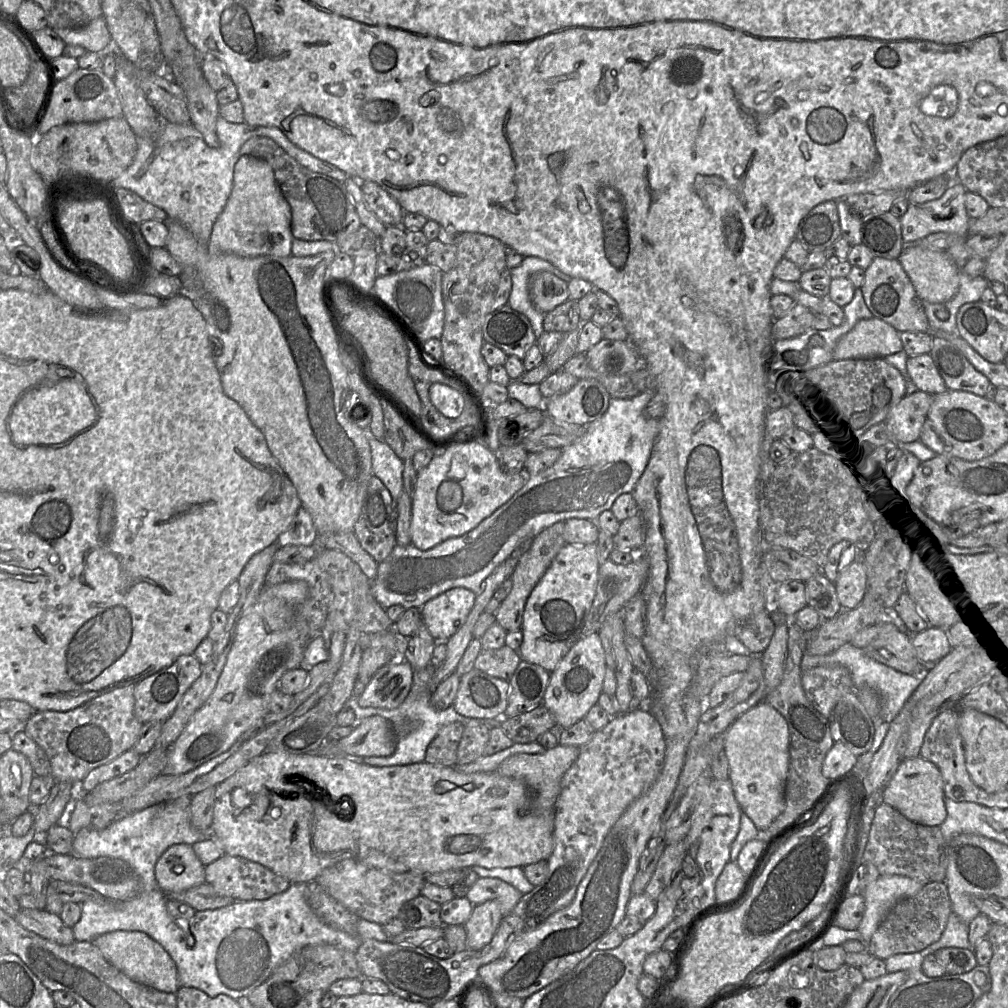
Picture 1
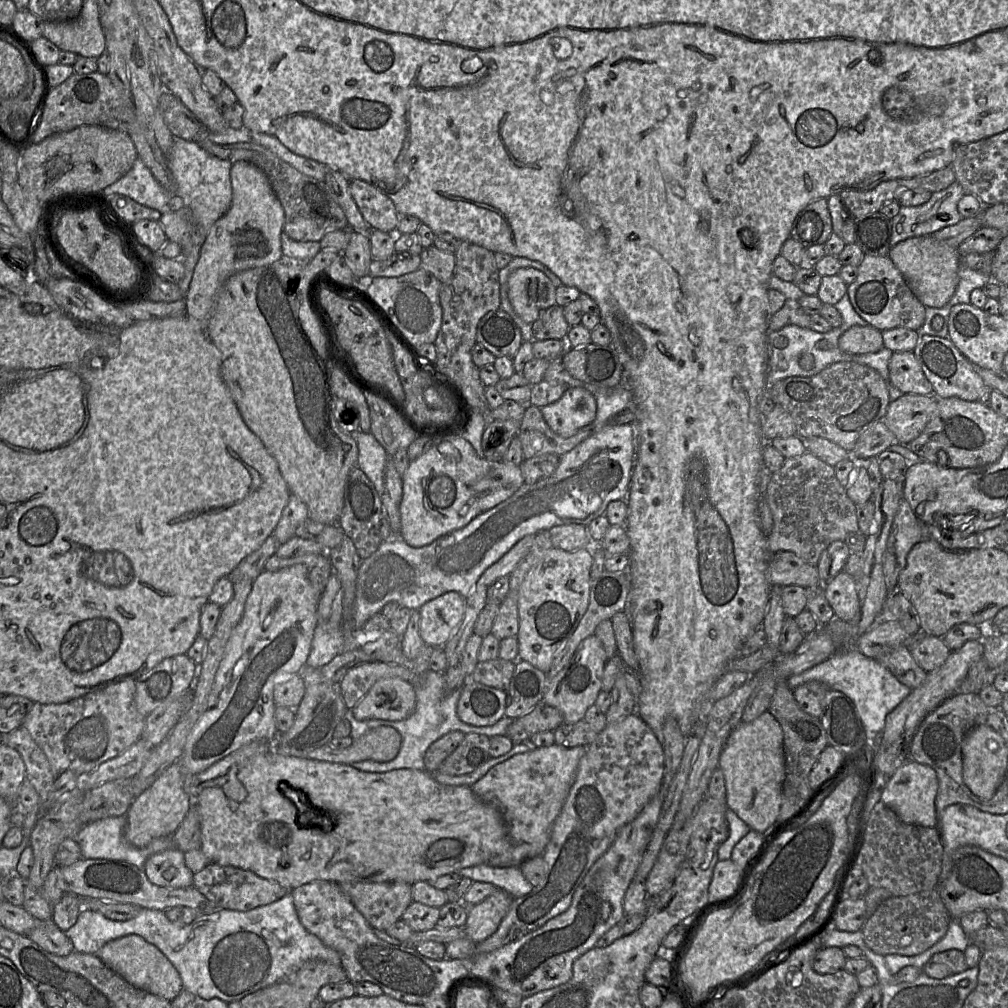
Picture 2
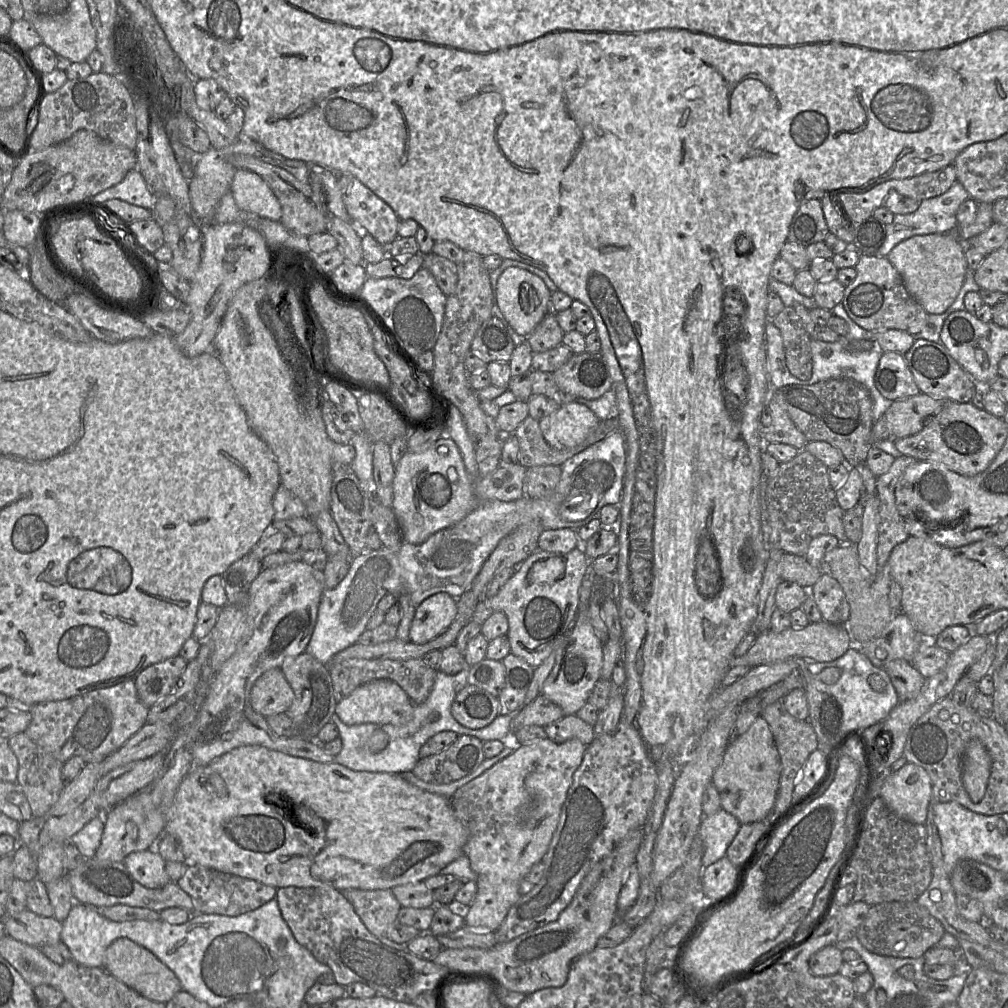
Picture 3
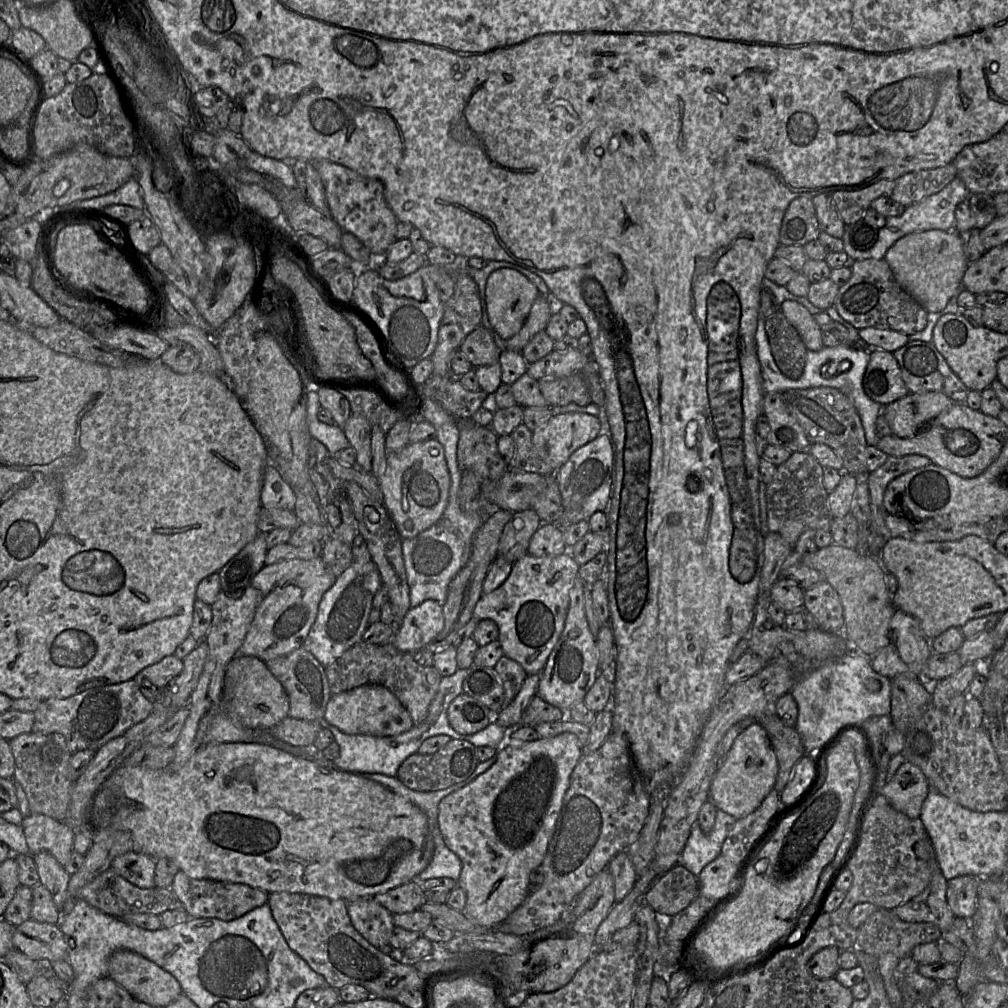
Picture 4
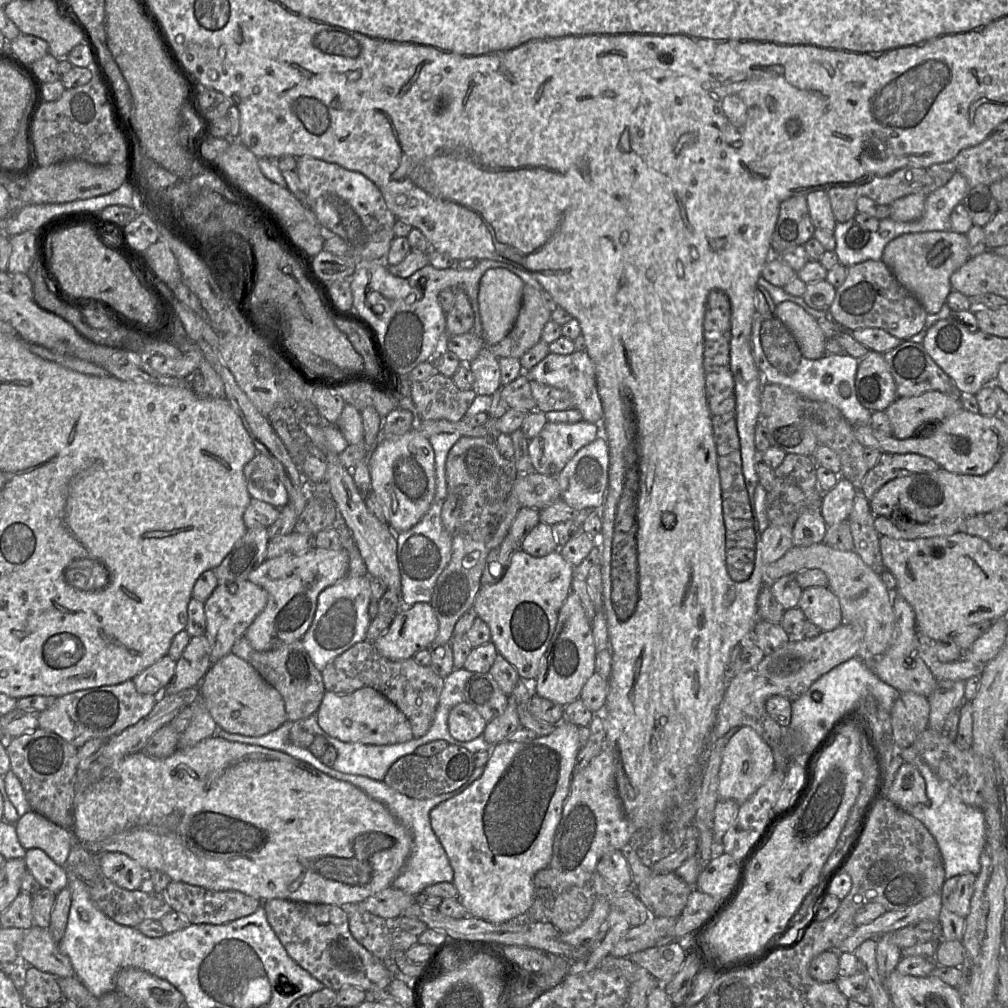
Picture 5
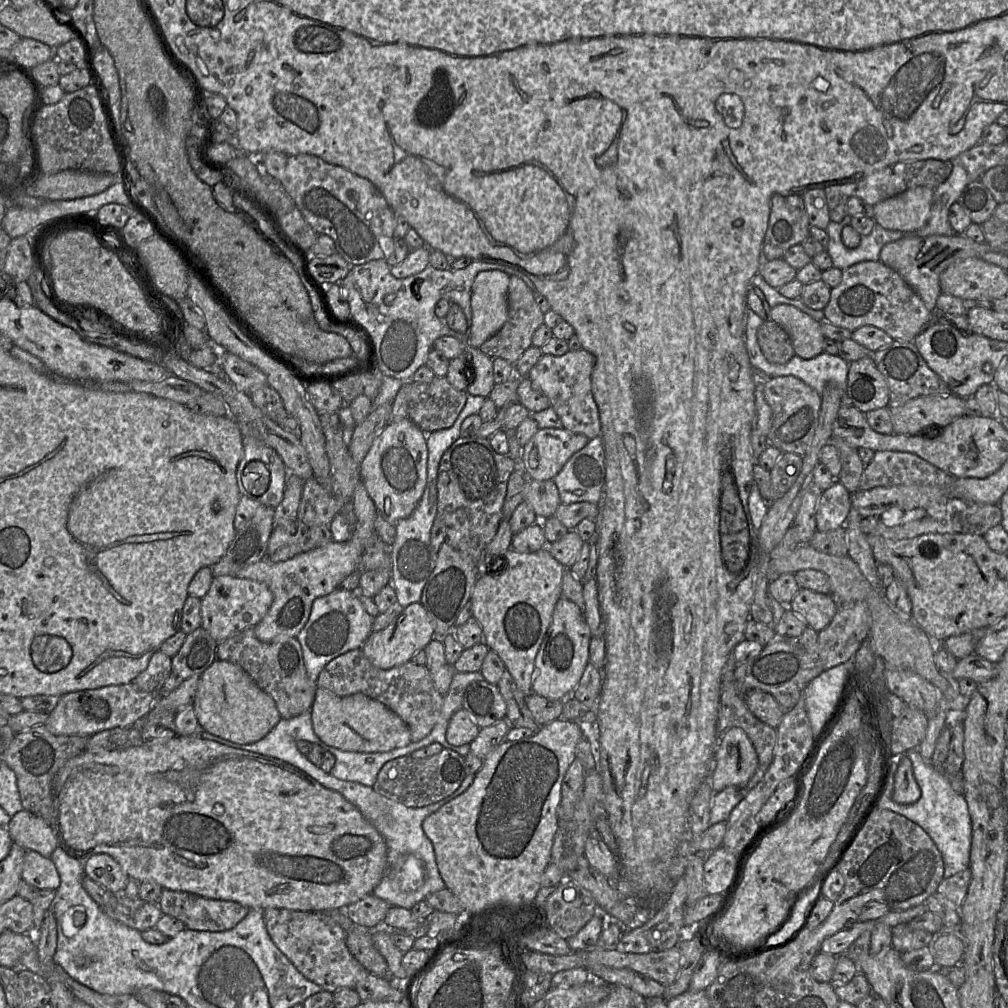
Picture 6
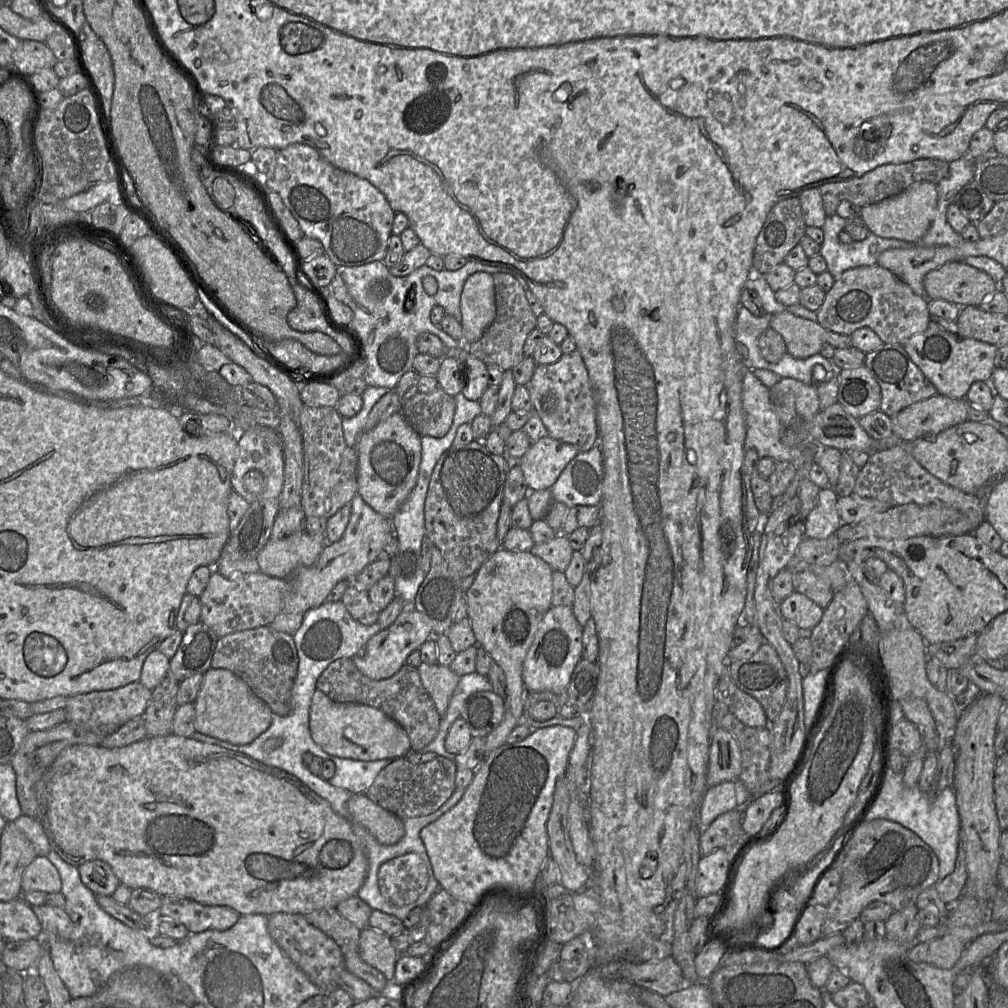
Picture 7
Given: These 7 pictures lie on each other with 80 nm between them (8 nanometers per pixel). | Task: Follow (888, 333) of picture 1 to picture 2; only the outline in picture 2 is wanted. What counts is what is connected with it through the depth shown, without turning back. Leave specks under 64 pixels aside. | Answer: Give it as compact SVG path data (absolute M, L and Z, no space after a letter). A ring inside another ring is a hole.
M869 324L853 326L840 338L839 348L843 353L851 355L876 353L884 348L883 334Z

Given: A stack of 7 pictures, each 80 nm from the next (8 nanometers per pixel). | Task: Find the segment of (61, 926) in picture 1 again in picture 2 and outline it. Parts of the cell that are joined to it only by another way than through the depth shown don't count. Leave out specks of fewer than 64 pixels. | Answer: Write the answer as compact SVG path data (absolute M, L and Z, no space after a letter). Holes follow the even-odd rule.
M51 919L41 920L39 925L27 932L27 936L42 949L58 956L65 956L73 951L69 938Z

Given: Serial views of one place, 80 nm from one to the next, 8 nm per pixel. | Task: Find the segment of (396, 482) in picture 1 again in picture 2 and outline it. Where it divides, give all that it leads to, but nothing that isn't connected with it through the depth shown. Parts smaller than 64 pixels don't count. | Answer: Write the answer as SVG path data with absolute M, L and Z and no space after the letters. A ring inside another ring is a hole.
M351 433L358 447L357 468L374 484L380 496L384 493L384 472L389 455L370 433Z

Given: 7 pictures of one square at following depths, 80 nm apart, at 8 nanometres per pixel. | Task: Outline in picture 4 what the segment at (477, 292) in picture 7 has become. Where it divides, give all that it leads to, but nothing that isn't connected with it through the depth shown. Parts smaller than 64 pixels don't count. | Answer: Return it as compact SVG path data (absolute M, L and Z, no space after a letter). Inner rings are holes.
M511 268L493 271L486 282L485 301L491 331L501 340L508 340L520 331L531 307L539 296L537 287L523 274Z

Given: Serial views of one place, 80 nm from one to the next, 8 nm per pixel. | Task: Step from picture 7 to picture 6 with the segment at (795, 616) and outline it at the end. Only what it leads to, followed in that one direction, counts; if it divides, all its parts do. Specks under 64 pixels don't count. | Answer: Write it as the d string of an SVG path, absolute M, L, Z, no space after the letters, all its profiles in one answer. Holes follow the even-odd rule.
M800 588L790 602L790 608L806 625L819 632L825 629L837 612L837 600L832 594Z

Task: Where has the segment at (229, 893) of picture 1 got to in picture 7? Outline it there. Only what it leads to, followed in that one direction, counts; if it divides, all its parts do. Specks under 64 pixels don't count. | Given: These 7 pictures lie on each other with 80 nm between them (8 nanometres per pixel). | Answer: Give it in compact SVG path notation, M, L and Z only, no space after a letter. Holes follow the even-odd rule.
M171 896L161 897L158 913L161 918L169 918L185 926L189 934L206 930L227 930L241 916L230 907L208 906L190 899Z

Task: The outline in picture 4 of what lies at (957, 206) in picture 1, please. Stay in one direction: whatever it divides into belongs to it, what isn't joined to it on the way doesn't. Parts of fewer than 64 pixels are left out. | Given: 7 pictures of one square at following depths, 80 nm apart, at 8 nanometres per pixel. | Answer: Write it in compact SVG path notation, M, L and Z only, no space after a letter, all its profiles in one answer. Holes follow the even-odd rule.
M958 176L955 177L945 188L936 194L932 194L923 198L917 203L906 207L900 216L886 217L886 224L879 229L876 243L868 250L857 250L850 244L850 225L845 224L844 235L841 240L844 244L843 251L848 255L850 262L862 261L865 259L884 259L888 249L901 237L915 232L923 232L928 230L955 230L955 209L959 203L967 201L971 193L966 185Z

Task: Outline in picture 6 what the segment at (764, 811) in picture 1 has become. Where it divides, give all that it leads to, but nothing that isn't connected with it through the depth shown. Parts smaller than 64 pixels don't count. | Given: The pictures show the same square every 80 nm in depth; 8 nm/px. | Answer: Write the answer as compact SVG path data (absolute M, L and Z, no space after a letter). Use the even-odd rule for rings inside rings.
M734 727L718 736L718 748L711 769L714 792L728 786L745 789L757 769L757 753L744 730Z

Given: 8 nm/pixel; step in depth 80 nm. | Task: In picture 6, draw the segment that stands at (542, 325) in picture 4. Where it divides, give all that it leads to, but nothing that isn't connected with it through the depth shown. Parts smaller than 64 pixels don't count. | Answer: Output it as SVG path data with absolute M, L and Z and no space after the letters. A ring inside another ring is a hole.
M510 275L508 287L508 318L502 328L489 339L487 339L479 349L490 358L502 358L512 364L532 346L532 337L539 326L544 323L544 313L539 308L534 299L532 290L525 282L515 275Z

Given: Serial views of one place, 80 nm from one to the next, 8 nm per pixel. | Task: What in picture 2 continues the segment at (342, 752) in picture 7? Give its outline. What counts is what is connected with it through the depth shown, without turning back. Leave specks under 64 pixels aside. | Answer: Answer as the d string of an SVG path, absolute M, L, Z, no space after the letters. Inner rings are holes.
M398 677L381 678L350 709L357 720L401 719L413 711L414 686Z

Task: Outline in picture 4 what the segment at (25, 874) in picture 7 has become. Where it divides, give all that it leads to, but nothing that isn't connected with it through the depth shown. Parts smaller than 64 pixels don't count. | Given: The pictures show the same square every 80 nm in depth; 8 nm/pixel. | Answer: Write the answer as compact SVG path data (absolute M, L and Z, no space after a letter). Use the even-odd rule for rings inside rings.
M41 851L33 855L39 882L50 892L54 904L59 912L67 901L67 886L71 875L57 860L47 851Z

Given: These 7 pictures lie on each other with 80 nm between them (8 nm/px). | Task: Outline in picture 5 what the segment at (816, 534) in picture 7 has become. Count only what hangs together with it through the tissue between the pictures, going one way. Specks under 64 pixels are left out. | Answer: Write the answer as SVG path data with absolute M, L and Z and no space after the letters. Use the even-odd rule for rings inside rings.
M840 477L836 485L822 495L820 512L827 527L848 518L856 492L849 480Z

